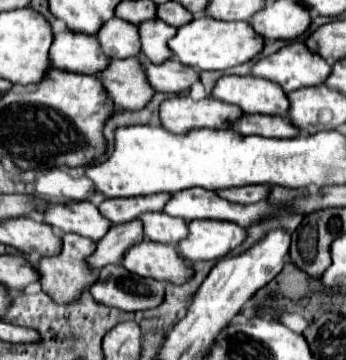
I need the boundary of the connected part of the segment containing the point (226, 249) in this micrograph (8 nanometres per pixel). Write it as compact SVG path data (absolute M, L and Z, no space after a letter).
M195 219L188 223L189 235L184 239L184 255L190 261L222 259L240 247L248 231L237 224L214 219Z

